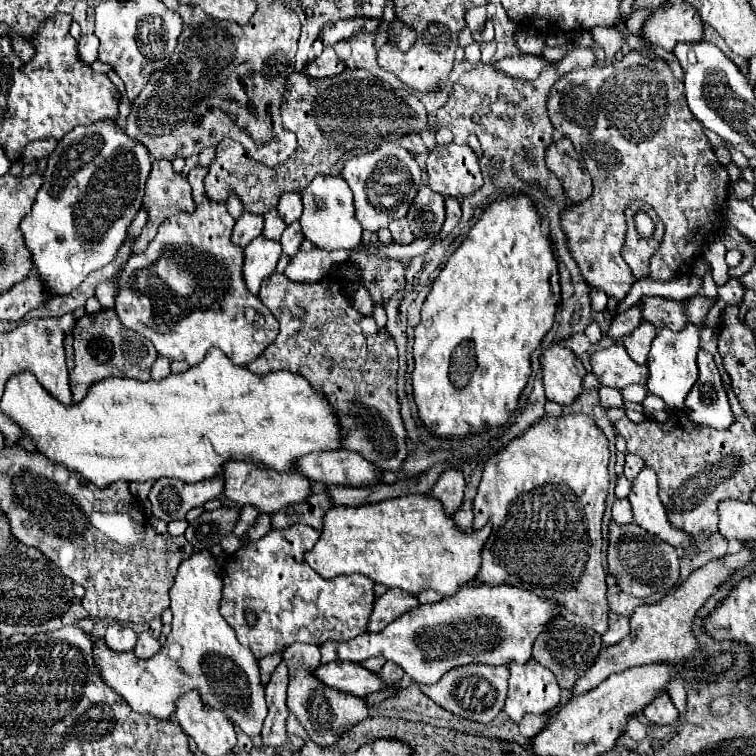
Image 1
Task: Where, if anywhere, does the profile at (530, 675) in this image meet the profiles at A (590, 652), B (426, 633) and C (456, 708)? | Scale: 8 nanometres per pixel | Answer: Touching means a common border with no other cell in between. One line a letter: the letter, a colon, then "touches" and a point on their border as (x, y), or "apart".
A: touches (550, 670)
B: touches (520, 663)
C: touches (507, 687)

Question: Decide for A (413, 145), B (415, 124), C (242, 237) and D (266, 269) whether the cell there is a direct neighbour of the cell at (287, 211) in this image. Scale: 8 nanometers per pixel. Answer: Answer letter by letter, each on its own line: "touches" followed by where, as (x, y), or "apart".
A: apart
B: touches (283, 194)
C: apart
D: apart

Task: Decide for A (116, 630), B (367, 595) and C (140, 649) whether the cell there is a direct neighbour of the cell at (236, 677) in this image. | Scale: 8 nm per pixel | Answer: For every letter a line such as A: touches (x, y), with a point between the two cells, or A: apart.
A: touches (114, 650)
B: touches (229, 624)
C: touches (148, 657)

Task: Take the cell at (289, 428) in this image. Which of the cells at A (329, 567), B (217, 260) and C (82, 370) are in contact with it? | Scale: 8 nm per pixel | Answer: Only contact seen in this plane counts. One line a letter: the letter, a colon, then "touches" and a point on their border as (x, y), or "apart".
A: apart
B: touches (226, 356)
C: touches (111, 377)

